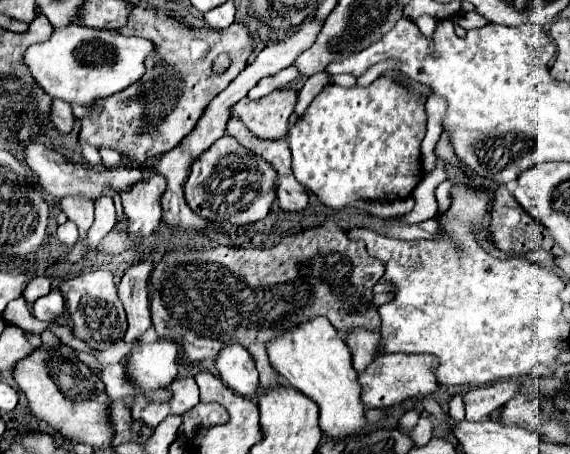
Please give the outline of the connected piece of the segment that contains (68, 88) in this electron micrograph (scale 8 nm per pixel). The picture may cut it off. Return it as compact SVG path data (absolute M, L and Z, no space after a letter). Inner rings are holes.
M69 24L55 28L53 36L41 44L27 48L23 62L27 64L33 80L51 96L75 104L91 104L97 98L107 98L129 84L137 82L145 74L145 58L153 52L153 44L143 38L125 38L115 30L93 30L81 24ZM109 42L115 42L115 52ZM83 46L105 46L99 62L93 62L93 52L83 52Z

